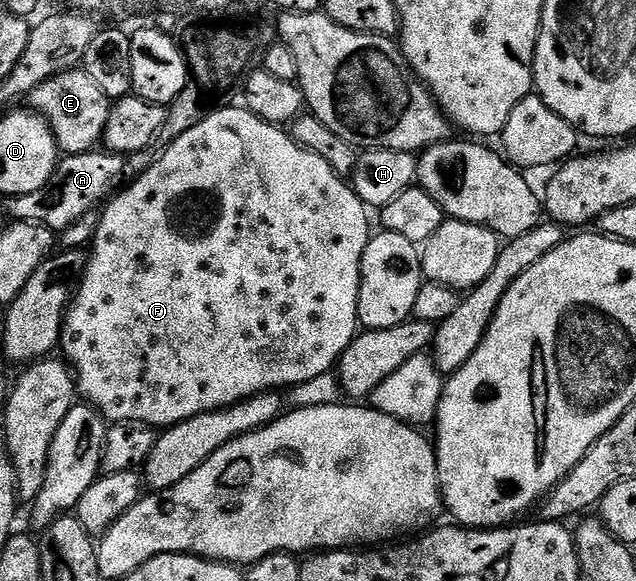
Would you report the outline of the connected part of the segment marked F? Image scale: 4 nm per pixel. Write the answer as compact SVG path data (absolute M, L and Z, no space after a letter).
M247 107L240 109L216 109L204 116L196 127L186 131L180 138L176 138L163 150L162 159L158 163L148 165L145 173L133 183L129 189L121 188L103 206L104 214L96 225L96 238L92 241L92 253L88 257L88 265L84 268L84 276L81 277L79 286L73 296L68 312L64 314L64 332L60 334L60 345L67 364L74 370L74 376L78 382L78 393L93 409L98 409L104 420L109 423L131 421L142 425L153 427L171 427L182 423L186 419L194 419L203 413L213 413L219 409L228 409L231 405L238 405L248 397L257 397L259 393L270 393L273 391L288 391L295 385L306 383L322 375L333 372L334 366L339 362L340 356L350 347L350 343L358 332L360 316L358 315L358 295L360 294L360 264L362 255L368 246L370 230L368 230L368 213L365 203L361 197L352 190L351 184L343 176L332 169L331 165L310 150L304 148L299 142L293 140L285 130L278 125L271 125L269 121L263 121L256 113L251 113Z

